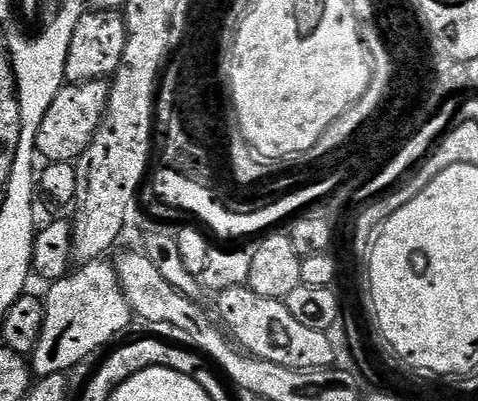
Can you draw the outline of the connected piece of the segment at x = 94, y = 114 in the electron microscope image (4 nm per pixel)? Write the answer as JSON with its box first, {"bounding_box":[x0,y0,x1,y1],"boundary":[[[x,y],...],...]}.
{"bounding_box":[34,79,110,162],"boundary":[[[106,79],[100,81],[85,81],[79,85],[73,83],[63,84],[61,91],[56,95],[56,99],[52,99],[52,105],[48,108],[47,114],[44,115],[44,119],[40,123],[39,133],[36,135],[34,145],[37,156],[39,158],[46,157],[45,160],[47,162],[77,162],[78,157],[84,155],[88,143],[92,143],[92,139],[96,135],[96,131],[102,122],[102,117],[106,114],[109,98],[110,81]]]}

